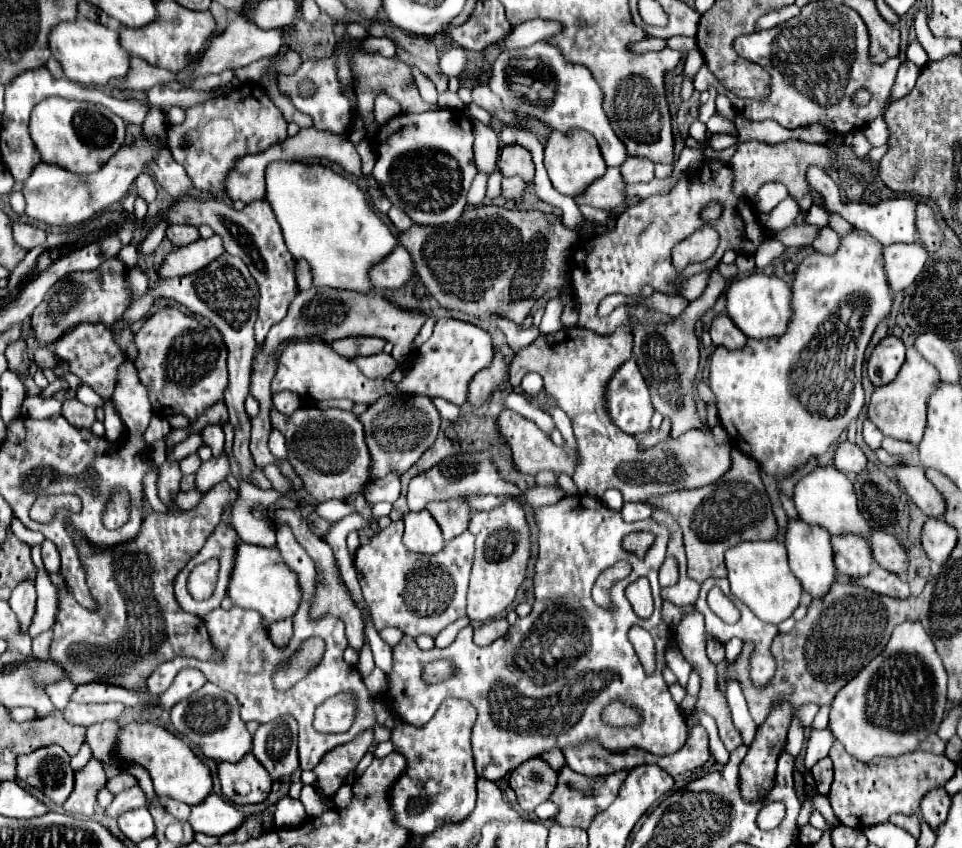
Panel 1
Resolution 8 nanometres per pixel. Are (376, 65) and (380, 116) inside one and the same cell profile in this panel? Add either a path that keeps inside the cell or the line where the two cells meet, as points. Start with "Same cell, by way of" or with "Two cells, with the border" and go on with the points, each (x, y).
Two cells, with the border (375, 121), (374, 103), (377, 96), (380, 96), (382, 93), (394, 98), (401, 105), (402, 113)

